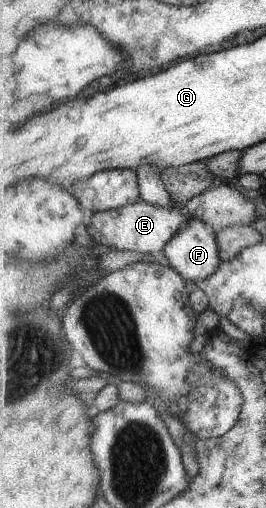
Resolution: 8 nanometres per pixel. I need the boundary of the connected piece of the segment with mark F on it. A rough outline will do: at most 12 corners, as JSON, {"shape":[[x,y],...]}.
{"shape":[[201,219],[163,254],[191,286],[222,265],[218,232]]}

